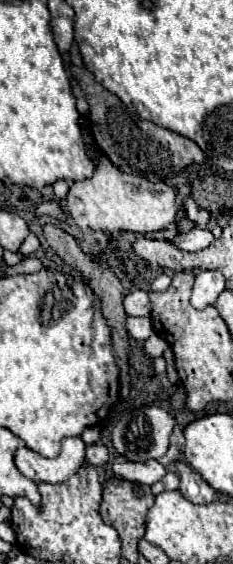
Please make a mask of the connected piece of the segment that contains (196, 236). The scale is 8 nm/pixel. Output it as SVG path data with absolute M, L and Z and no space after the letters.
M193 227L189 233L185 235L177 235L173 239L173 243L183 249L183 251L203 251L207 249L211 243L215 241L213 233L209 229L199 229L199 227Z

